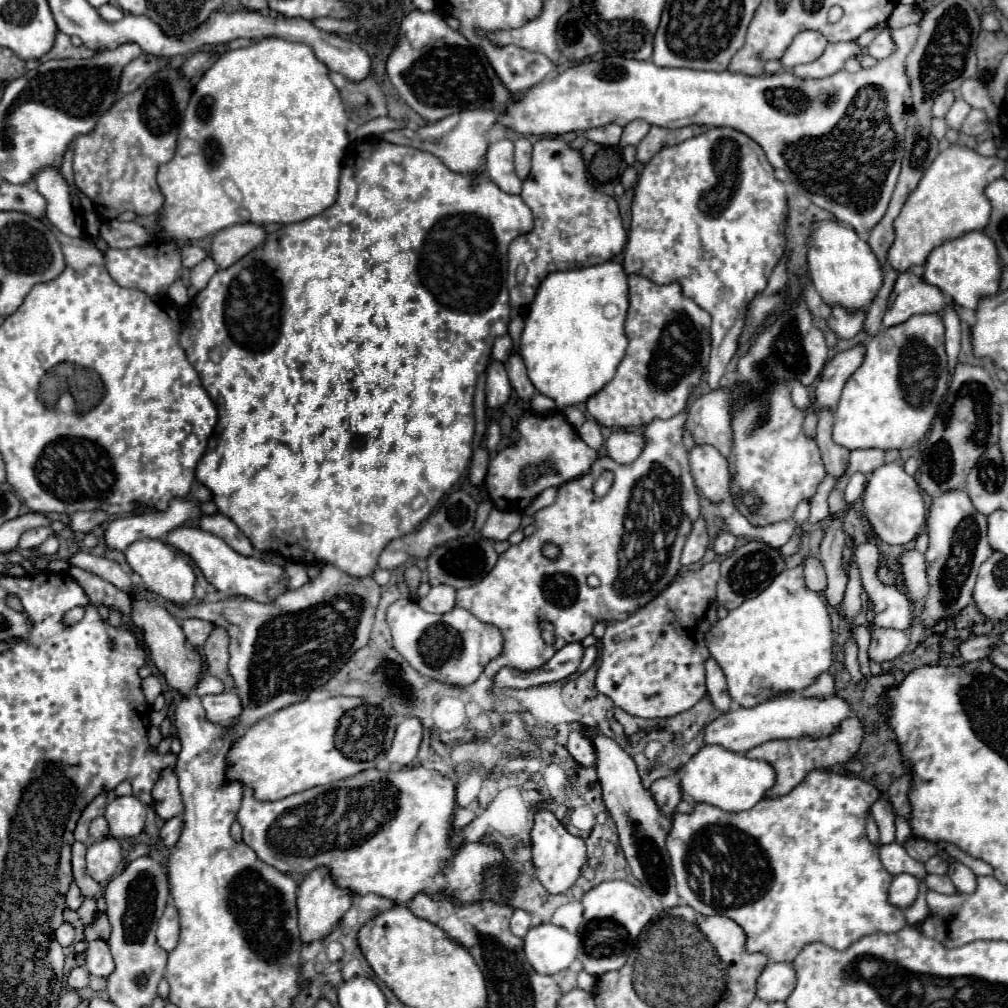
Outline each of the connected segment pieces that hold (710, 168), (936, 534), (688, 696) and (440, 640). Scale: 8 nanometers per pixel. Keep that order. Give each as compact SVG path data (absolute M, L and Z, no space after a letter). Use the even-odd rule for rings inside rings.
M711 128L695 138L689 138L677 146L669 146L663 148L661 152L655 154L655 158L651 158L651 162L645 166L645 170L639 176L639 182L635 186L635 196L633 196L633 204L631 204L631 230L629 230L629 242L625 246L625 258L623 258L623 266L627 274L641 274L645 278L651 278L657 284L667 284L667 282L681 282L683 294L689 296L691 300L695 300L701 308L705 308L711 316L713 316L713 324L711 324L711 360L707 366L707 384L711 390L719 388L719 380L725 372L725 366L731 362L737 346L735 346L735 338L739 338L739 330L743 328L743 314L747 310L747 302L751 302L751 298L761 292L767 286L767 278L771 276L771 270L775 268L775 264L779 262L779 258L783 256L783 248L785 248L785 218L787 218L787 194L785 194L785 184L779 182L773 176L773 166L769 164L763 148L751 140L747 134L733 130L733 128Z
M949 490L933 500L927 516L927 532L929 550L925 552L925 558L931 590L925 598L925 610L921 612L925 626L955 616L971 602L977 570L993 550L987 542L987 518L973 508L965 490Z
M713 560L713 562L707 562L703 564L699 570L685 570L681 572L657 598L653 598L649 604L645 604L643 608L639 608L635 614L631 614L627 620L623 622L615 622L615 624L607 624L607 630L605 630L605 636L601 638L601 662L599 662L599 670L597 670L597 678L595 678L595 688L605 694L607 698L613 700L615 706L619 706L621 710L633 714L633 716L639 716L639 718L669 718L669 716L677 716L681 712L687 712L689 708L693 708L705 694L705 662L707 658L711 656L709 654L709 648L705 644L705 634L711 630L711 626L719 620L717 618L717 582L719 582L719 562Z
M411 598L393 602L387 610L393 644L397 652L421 674L449 686L471 686L483 668L503 652L503 632L487 622L481 622L465 608L455 608L447 614L429 614Z

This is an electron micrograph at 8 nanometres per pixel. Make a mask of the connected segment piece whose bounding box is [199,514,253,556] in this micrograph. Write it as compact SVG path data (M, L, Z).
M203 514L199 518L199 528L203 528L205 532L211 532L219 538L223 538L235 552L243 554L243 556L253 556L253 548L251 542L247 540L247 536L235 526L235 522L231 522L227 516L223 514Z

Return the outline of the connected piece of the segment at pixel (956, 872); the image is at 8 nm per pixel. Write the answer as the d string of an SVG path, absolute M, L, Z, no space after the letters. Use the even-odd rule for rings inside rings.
M953 862L949 866L948 875L958 892L971 893L975 891L977 882L972 870L961 862Z

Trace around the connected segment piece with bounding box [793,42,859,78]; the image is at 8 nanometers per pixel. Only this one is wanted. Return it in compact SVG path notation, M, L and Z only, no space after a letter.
M855 42L827 44L825 52L817 60L813 60L809 64L795 66L793 72L799 78L825 78L825 76L839 72L843 68L843 62L851 56L857 56L857 52L859 52L859 46Z

